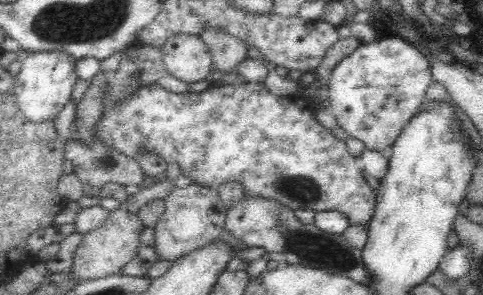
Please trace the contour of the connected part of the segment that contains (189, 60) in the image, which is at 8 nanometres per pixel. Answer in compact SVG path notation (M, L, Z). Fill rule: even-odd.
M174 34L159 49L169 73L189 84L205 79L213 69L211 53L198 34Z

